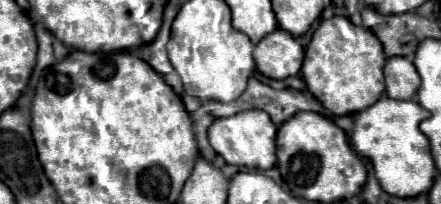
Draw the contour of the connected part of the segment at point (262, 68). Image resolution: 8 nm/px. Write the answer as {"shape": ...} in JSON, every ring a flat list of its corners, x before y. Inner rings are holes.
{"shape":[[276,29,254,47,256,69,270,79,286,79,300,73,302,45,284,29]]}

